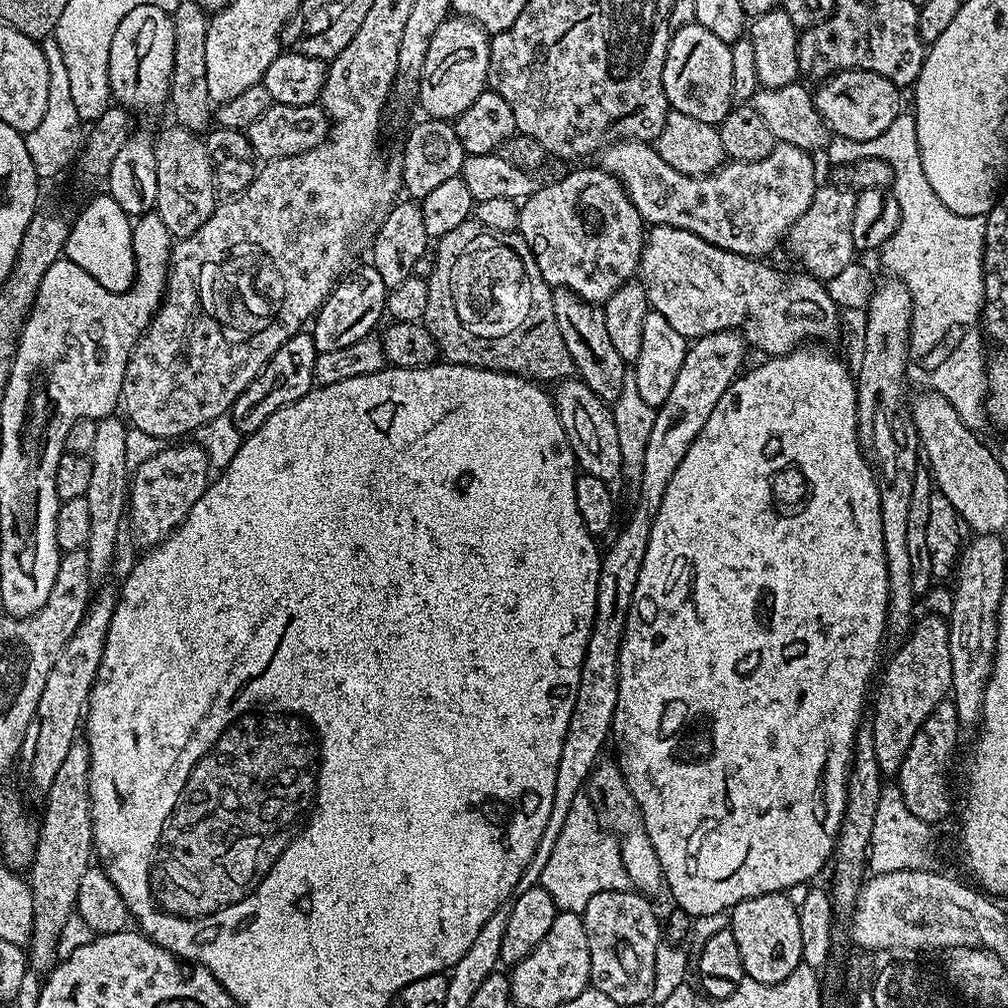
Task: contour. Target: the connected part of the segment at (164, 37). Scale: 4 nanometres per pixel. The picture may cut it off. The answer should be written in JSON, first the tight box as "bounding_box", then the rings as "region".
{"bounding_box":[110,2,174,113],"region":[[[149,2],[146,6],[138,6],[118,22],[118,30],[114,30],[114,42],[110,42],[110,90],[112,100],[133,113],[144,112],[147,108],[156,108],[168,99],[170,78],[174,70],[174,26],[172,17],[166,11]]]}

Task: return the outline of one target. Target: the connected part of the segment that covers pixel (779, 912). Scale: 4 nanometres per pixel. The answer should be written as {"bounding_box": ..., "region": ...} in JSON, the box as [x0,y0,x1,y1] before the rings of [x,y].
{"bounding_box":[730,892,802,984],"region":[[[771,892],[746,898],[730,909],[730,927],[734,939],[738,941],[738,950],[742,953],[742,966],[747,979],[763,984],[777,984],[790,978],[790,974],[794,974],[794,970],[802,963],[802,929],[798,926],[798,904],[790,897],[783,892]]]}

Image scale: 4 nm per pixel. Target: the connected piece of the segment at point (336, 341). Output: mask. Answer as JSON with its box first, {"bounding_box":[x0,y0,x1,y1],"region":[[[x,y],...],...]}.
{"bounding_box":[310,266,389,352],"region":[[[371,266],[355,268],[337,280],[332,293],[324,299],[311,321],[310,331],[317,352],[351,346],[361,338],[373,335],[377,331],[376,323],[385,319],[389,289],[386,282],[382,282],[382,274],[378,274],[378,270]]]}

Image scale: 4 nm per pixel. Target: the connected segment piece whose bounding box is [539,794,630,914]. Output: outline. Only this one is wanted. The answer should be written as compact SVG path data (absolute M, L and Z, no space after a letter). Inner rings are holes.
M588 794L576 796L566 818L566 826L562 826L562 834L558 834L558 842L546 862L546 870L542 870L539 887L546 889L550 898L554 898L559 911L583 914L586 902L590 902L594 894L622 892L629 884L619 839L598 823L598 809L593 797Z

